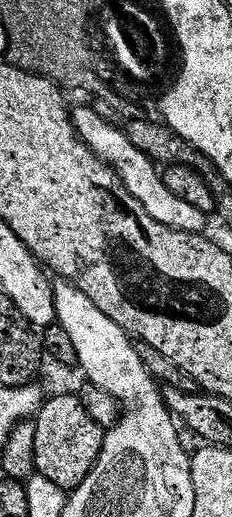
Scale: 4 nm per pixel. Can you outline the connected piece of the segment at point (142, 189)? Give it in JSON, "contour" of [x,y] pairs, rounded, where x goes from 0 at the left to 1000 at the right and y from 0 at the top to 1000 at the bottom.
{"contour":[[[392,205],[319,207],[306,213],[306,238],[341,257],[341,269],[496,331],[500,340],[530,350],[534,364],[582,381],[591,395],[608,395],[608,402],[625,402],[625,410],[642,410],[642,418],[659,418],[659,426],[694,426],[694,433],[797,449],[849,453],[871,447],[884,416],[832,402],[832,395],[797,395],[797,387],[746,379],[746,371],[711,364],[703,338],[672,315],[625,302],[625,294],[608,294],[573,271],[556,271],[543,250],[513,246],[509,251],[470,230],[440,228]]]}

